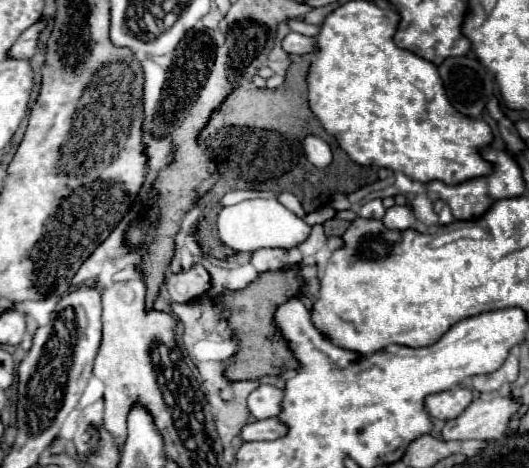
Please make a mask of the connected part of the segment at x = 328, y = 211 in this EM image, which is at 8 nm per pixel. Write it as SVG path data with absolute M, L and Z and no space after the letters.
M321 207L319 211L309 213L307 223L309 223L309 225L315 225L315 223L325 223L327 219L333 219L333 217L335 217L335 209L331 209L331 207Z

